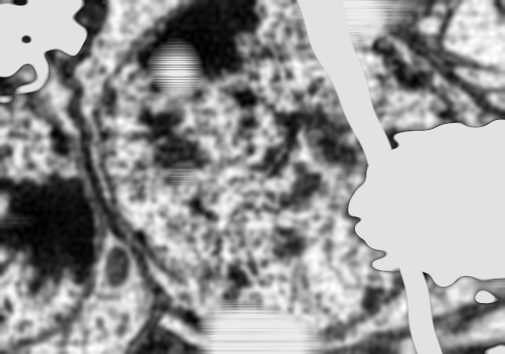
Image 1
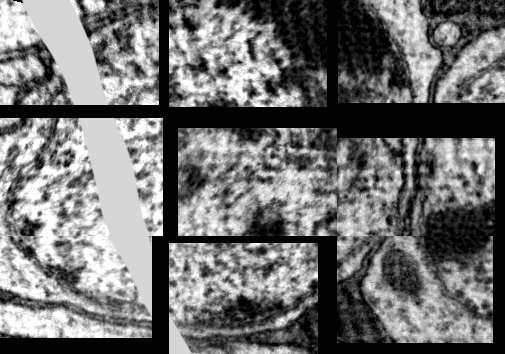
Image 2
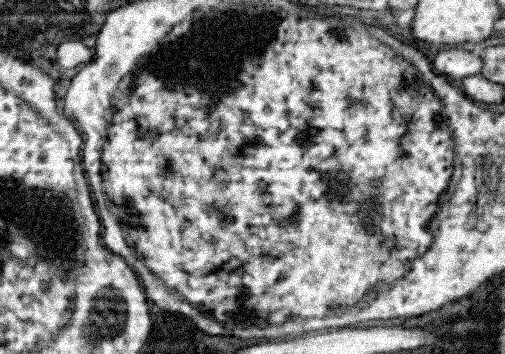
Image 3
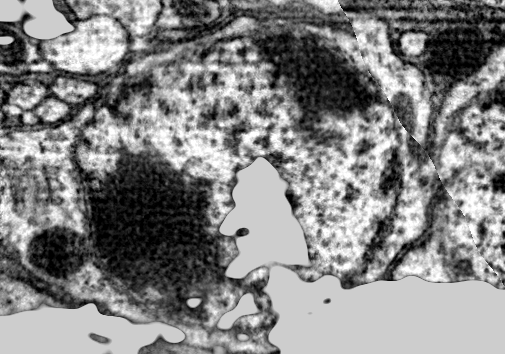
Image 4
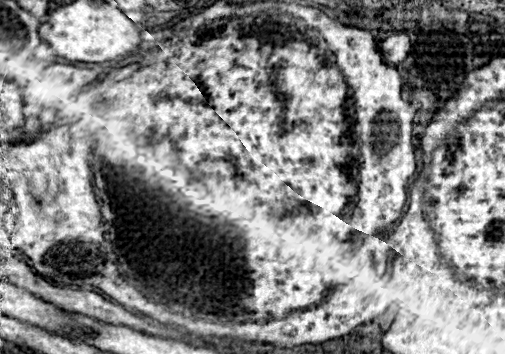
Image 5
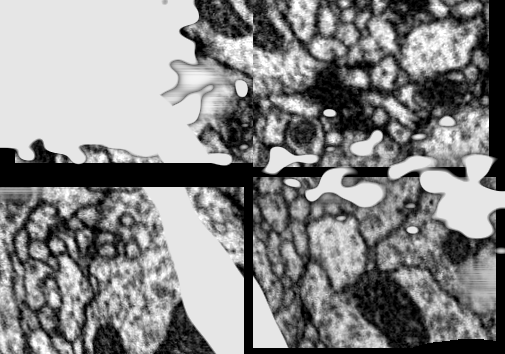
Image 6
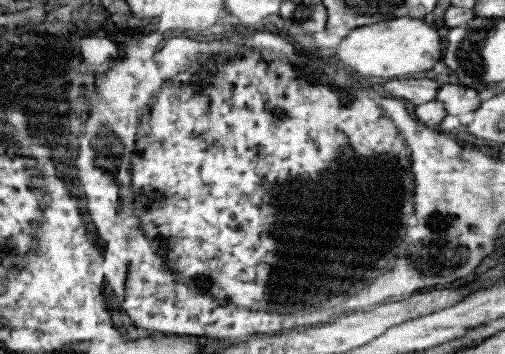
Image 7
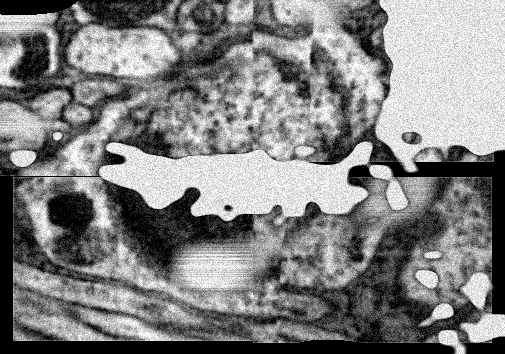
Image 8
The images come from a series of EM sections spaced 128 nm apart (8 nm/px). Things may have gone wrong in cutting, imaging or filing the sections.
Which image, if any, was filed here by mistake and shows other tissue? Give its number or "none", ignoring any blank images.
6

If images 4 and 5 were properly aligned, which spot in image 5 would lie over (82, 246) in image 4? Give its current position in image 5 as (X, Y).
(95, 253)

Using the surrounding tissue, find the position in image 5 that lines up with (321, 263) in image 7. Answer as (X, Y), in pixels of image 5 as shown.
(199, 264)

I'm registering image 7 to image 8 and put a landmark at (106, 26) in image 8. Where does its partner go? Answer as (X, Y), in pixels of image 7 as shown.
(391, 26)

